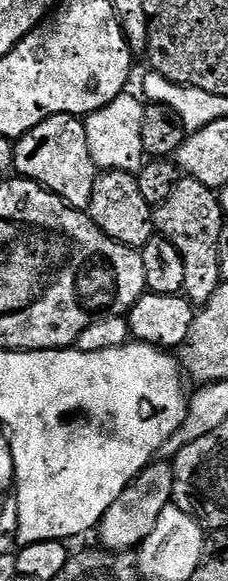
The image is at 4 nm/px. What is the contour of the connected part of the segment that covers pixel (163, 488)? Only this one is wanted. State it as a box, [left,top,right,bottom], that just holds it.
[97,461,173,553]

